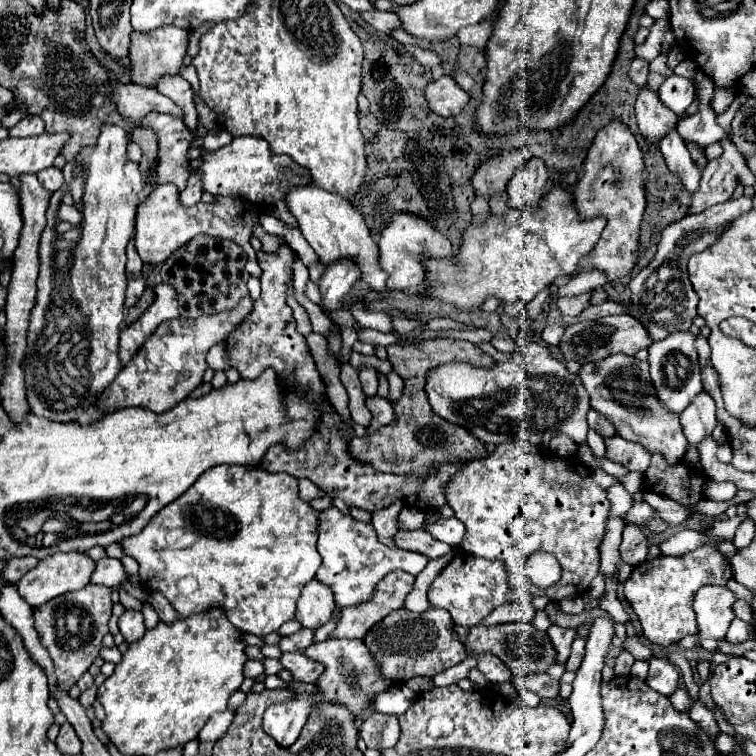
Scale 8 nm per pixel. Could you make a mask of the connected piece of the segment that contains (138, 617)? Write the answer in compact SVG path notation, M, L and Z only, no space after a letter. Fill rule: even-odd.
M126 610L126 612L120 616L120 620L118 620L118 628L120 628L120 634L124 636L124 640L126 640L128 644L138 642L138 640L144 636L144 632L146 632L146 628L144 628L144 618L142 618L142 614L136 612L136 610Z

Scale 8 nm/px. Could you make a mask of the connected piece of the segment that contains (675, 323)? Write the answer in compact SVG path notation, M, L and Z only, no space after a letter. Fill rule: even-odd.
M736 198L718 206L712 206L710 210L704 210L700 214L688 214L680 222L674 222L662 230L662 236L658 240L658 250L654 260L642 268L628 284L632 296L630 296L630 316L638 318L642 326L646 326L650 340L664 340L666 336L674 332L688 330L692 326L698 304L698 296L692 290L692 284L688 280L688 258L696 252L702 252L708 244L714 244L716 238L728 228L728 224L738 218L744 212L752 210L752 198Z

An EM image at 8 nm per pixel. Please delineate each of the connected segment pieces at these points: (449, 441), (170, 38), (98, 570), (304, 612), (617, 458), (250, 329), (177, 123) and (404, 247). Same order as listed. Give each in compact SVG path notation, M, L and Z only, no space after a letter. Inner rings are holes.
M436 338L426 340L416 346L400 346L390 344L388 348L388 360L392 362L396 374L404 380L402 398L394 404L396 420L388 426L380 428L376 434L368 438L352 438L350 440L350 456L354 456L358 462L366 462L368 466L374 466L378 472L392 472L392 474L416 474L416 476L428 476L432 472L432 464L438 466L442 462L454 462L454 460L470 460L470 458L486 458L488 450L486 446L474 438L464 428L450 424L434 414L432 406L428 404L428 396L424 392L426 384L426 372L430 368L436 368L450 360L462 360L470 362L472 366L492 366L494 358L478 348L478 344L466 342L466 340L450 340L450 338Z
M162 26L150 32L132 32L130 34L130 82L146 88L156 88L156 82L162 76L176 76L180 72L182 60L188 48L188 32L176 26Z
M100 558L96 562L96 568L92 572L90 584L98 584L98 586L108 586L108 588L118 588L122 580L126 580L128 574L124 572L120 560L112 560L112 558Z
M312 580L310 586L304 586L298 598L296 620L302 624L302 628L316 630L330 620L334 610L336 610L336 604L330 588L318 580Z
M620 436L604 438L604 444L606 444L606 458L626 466L630 472L646 472L652 454L646 452L640 444L626 442Z
M282 246L276 254L258 254L258 262L262 268L262 294L254 302L252 312L246 316L246 322L230 332L226 340L226 352L230 358L230 366L234 366L242 378L258 378L266 366L274 366L282 380L292 390L310 390L312 396L320 400L324 396L324 382L316 370L314 358L308 350L308 344L302 334L296 330L296 322L292 318L292 308L286 304L286 284L292 278L294 254L288 246Z
M158 112L148 114L142 126L150 126L158 134L158 168L154 168L153 183L172 183L181 192L190 176L186 152L194 142L194 134L180 118Z
M396 214L392 218L392 222L388 224L388 228L380 234L378 238L378 246L380 246L380 266L388 272L388 292L392 290L416 290L420 286L424 286L426 280L426 266L424 260L428 256L434 258L444 258L444 260L452 260L454 252L452 252L452 244L446 236L442 236L428 220L414 216L414 214Z

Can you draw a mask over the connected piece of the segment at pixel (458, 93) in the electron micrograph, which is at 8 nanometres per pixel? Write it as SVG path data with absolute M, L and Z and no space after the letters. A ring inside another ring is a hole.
M442 76L438 80L432 80L426 86L424 96L428 100L430 110L440 116L460 114L464 104L468 104L470 100L470 96L454 82L452 76Z

